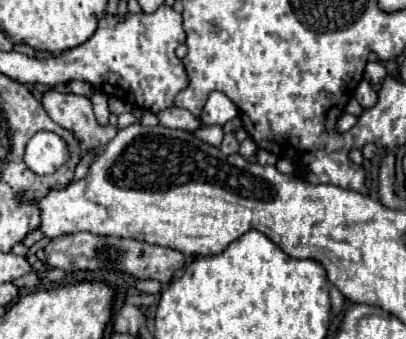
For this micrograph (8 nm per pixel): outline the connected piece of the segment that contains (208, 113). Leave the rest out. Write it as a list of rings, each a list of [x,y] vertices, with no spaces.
[[[213,91],[203,109],[203,123],[205,125],[225,125],[227,121],[235,119],[237,115],[239,115],[239,111],[237,111],[235,103],[221,91]]]

